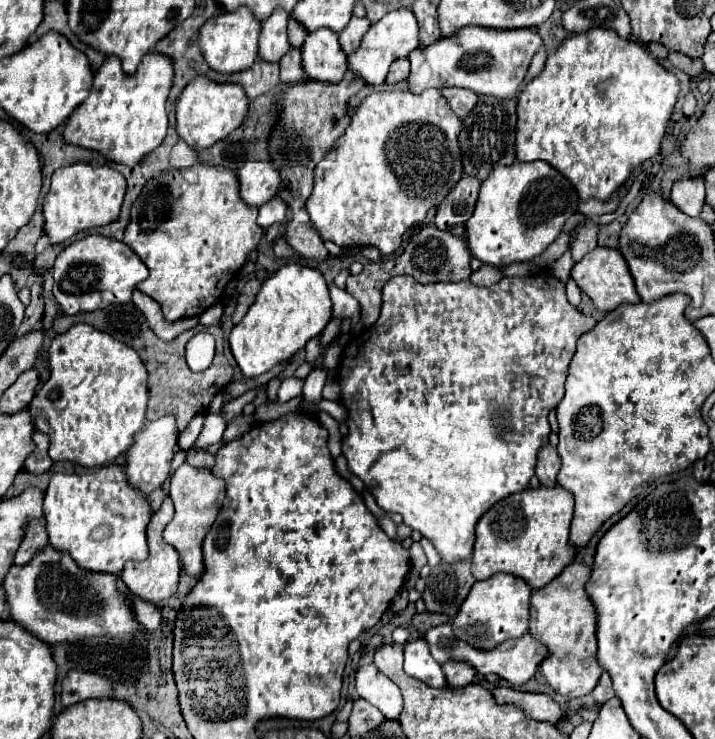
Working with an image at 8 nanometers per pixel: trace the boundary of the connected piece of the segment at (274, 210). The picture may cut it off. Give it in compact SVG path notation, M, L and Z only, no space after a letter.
M280 197L270 199L266 205L260 207L260 217L258 217L258 225L268 229L274 223L280 223L286 217L286 201Z

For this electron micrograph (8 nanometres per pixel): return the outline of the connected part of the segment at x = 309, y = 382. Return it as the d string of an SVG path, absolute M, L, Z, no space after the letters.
M312 369L312 373L306 377L306 383L304 383L304 401L310 405L320 403L324 383L326 383L326 371L324 369Z

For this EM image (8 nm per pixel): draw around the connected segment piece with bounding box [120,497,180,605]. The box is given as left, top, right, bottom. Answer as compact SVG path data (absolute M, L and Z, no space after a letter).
M166 497L162 507L152 515L150 523L148 523L148 547L150 547L150 557L146 561L128 561L124 565L124 571L120 573L122 581L126 583L126 587L142 601L148 601L152 605L162 605L164 601L168 601L174 593L176 593L176 587L178 587L178 575L180 575L180 559L178 559L178 553L172 545L168 545L164 539L162 539L162 531L164 527L170 523L174 515L174 505L172 505L172 499Z

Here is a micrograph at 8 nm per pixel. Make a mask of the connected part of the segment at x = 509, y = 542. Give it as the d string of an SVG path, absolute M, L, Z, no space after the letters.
M560 485L552 489L526 489L504 497L476 525L472 575L476 579L488 579L496 573L510 573L524 579L532 589L542 589L576 557L576 547L568 535L572 511L574 495Z

